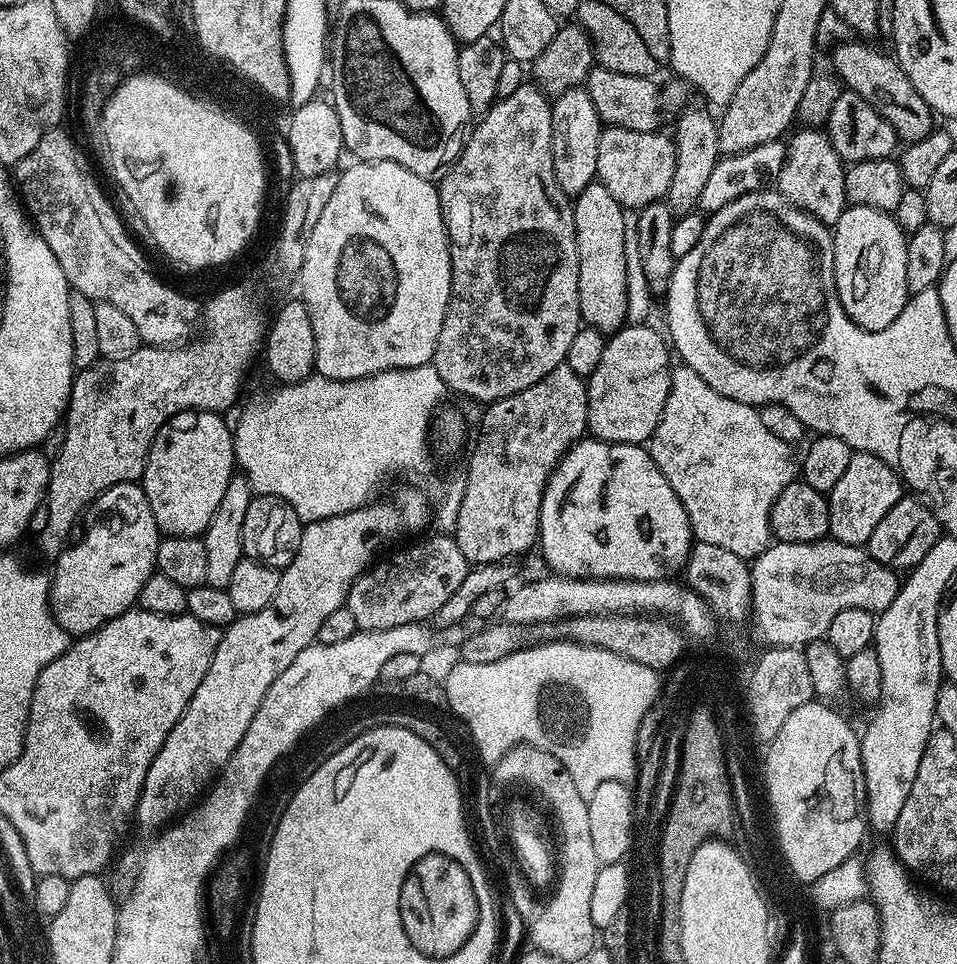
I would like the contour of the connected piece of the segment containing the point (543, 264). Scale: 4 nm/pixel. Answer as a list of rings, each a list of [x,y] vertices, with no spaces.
[[[525,82],[514,90],[514,94],[502,96],[492,105],[489,112],[479,117],[464,141],[460,156],[444,173],[438,184],[440,208],[444,212],[444,226],[448,229],[448,249],[452,263],[452,289],[446,318],[442,322],[442,334],[438,334],[438,350],[434,350],[431,364],[438,370],[445,389],[449,393],[461,392],[472,400],[481,400],[481,405],[493,404],[495,400],[510,398],[526,386],[534,386],[550,370],[561,367],[568,359],[570,341],[582,326],[578,306],[578,246],[574,230],[573,201],[558,184],[558,174],[554,174],[554,150],[552,149],[552,100],[547,92],[535,82]]]

